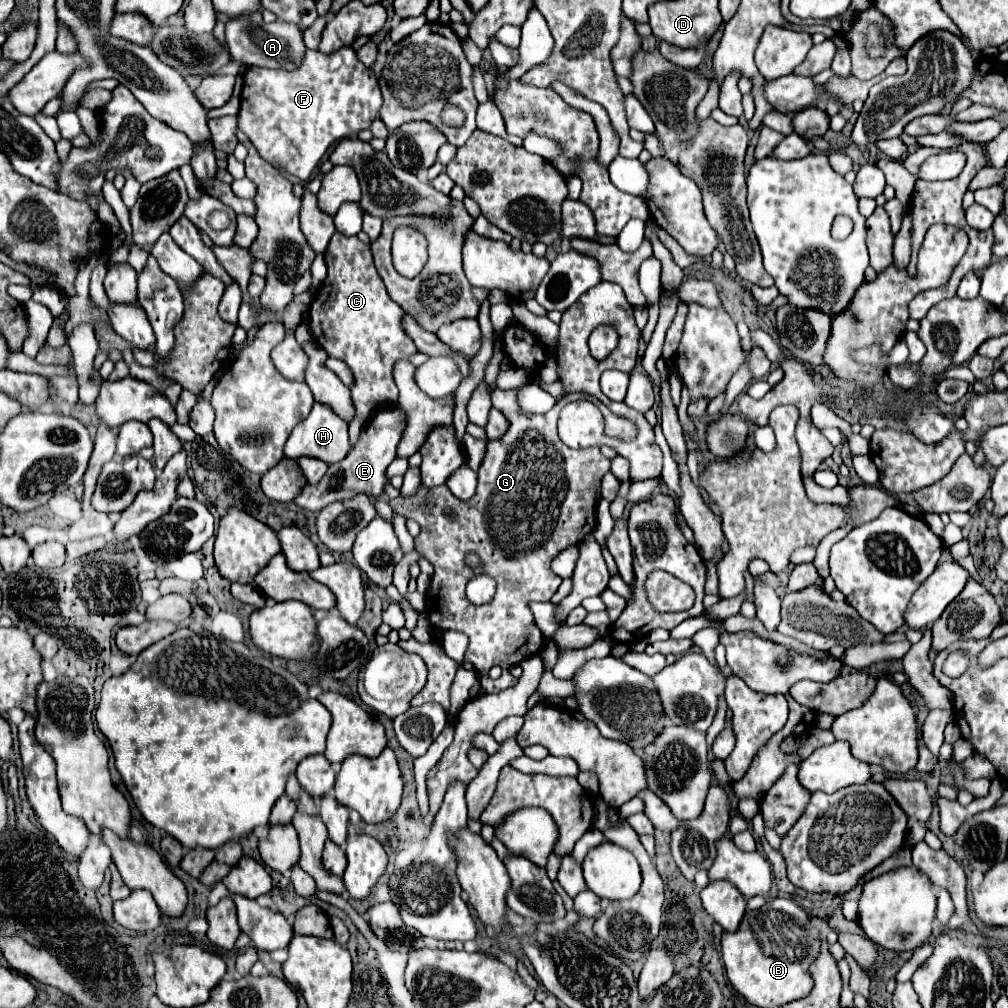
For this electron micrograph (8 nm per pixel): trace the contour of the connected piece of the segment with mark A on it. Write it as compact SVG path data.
M254 12L252 16L242 18L230 18L226 22L226 44L230 48L230 54L236 62L246 66L260 66L260 68L282 68L282 70L294 70L304 60L304 40L302 30L298 24L292 22L272 22L264 26L262 14Z

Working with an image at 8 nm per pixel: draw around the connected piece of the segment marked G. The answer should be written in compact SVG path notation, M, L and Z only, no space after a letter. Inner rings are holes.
M494 390L494 406L506 416L508 430L500 440L490 440L486 456L480 464L480 478L478 478L478 490L476 494L462 502L450 492L446 485L436 488L426 488L424 484L418 488L416 496L412 498L394 498L390 500L390 506L394 512L400 512L406 518L414 518L422 532L416 542L416 550L422 558L430 560L434 566L434 574L426 592L426 614L428 620L438 632L446 630L464 630L464 634L470 638L470 648L466 652L466 660L476 666L476 672L480 674L480 682L486 692L500 692L510 686L514 686L518 680L510 674L510 668L520 664L524 658L530 658L532 654L538 654L538 650L544 648L544 636L540 628L536 628L530 602L548 602L558 586L562 584L562 578L552 572L550 564L556 558L558 552L572 544L580 544L584 536L588 536L594 530L596 522L596 504L598 504L598 492L594 486L602 482L602 476L610 470L608 458L600 454L600 448L582 448L572 450L568 448L558 432L556 422L558 414L562 410L560 404L553 406L546 414L518 414L520 406L516 404L516 390ZM444 508L452 508L456 512L456 520L446 520ZM476 552L480 558L478 568L466 566L466 554ZM476 574L488 574L498 582L498 592L492 602L484 606L474 606L466 598L466 584ZM498 664L502 666L504 674L498 680L486 680L488 670Z

